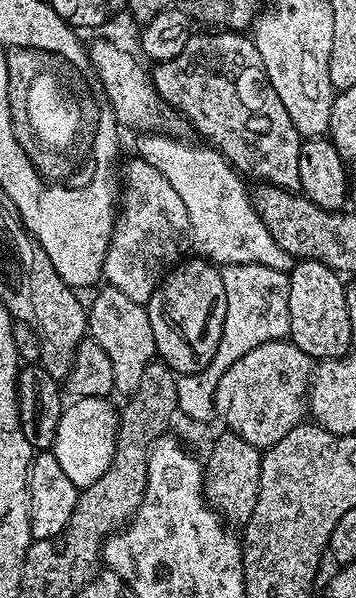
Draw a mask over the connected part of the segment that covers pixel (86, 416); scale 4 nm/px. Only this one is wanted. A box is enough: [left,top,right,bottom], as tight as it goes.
[54,398,120,489]

